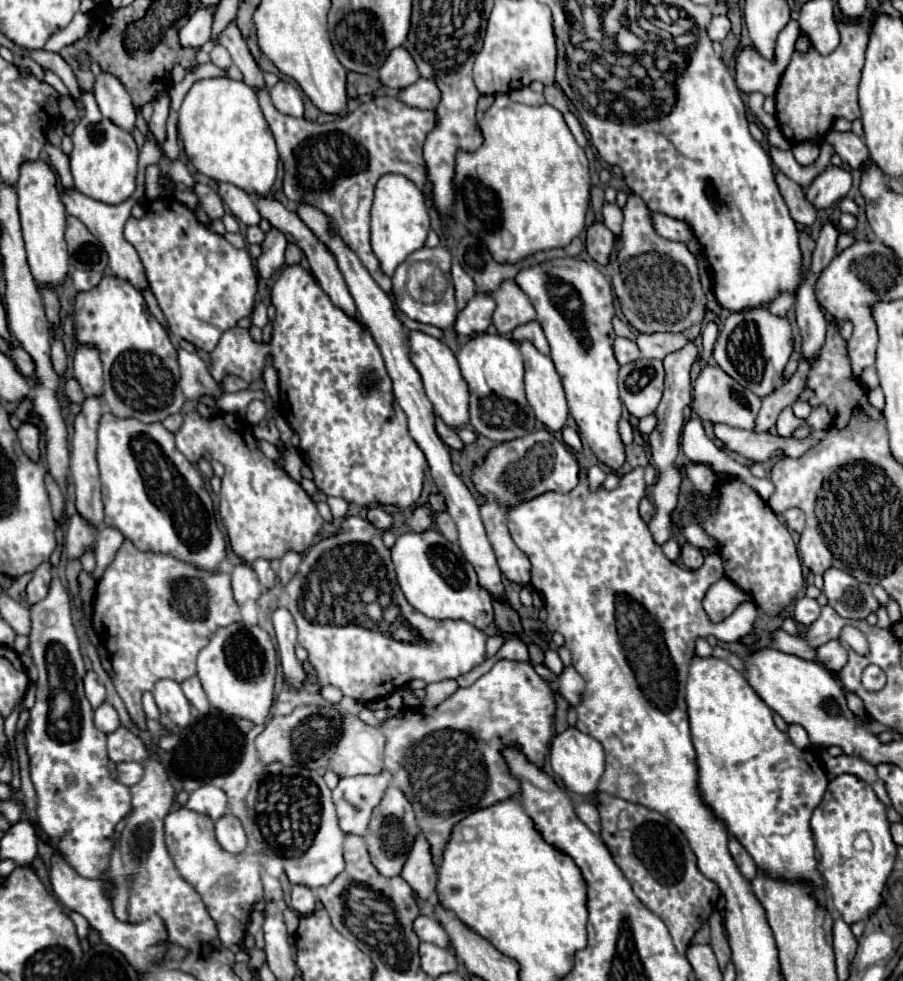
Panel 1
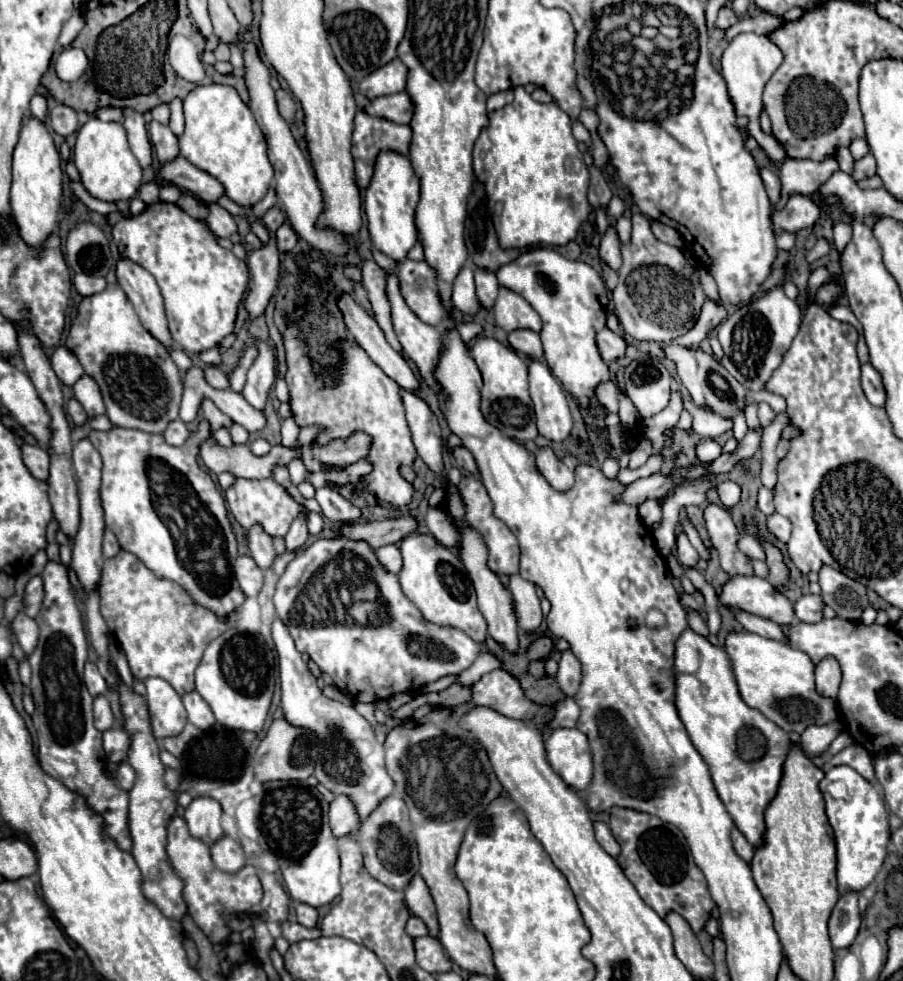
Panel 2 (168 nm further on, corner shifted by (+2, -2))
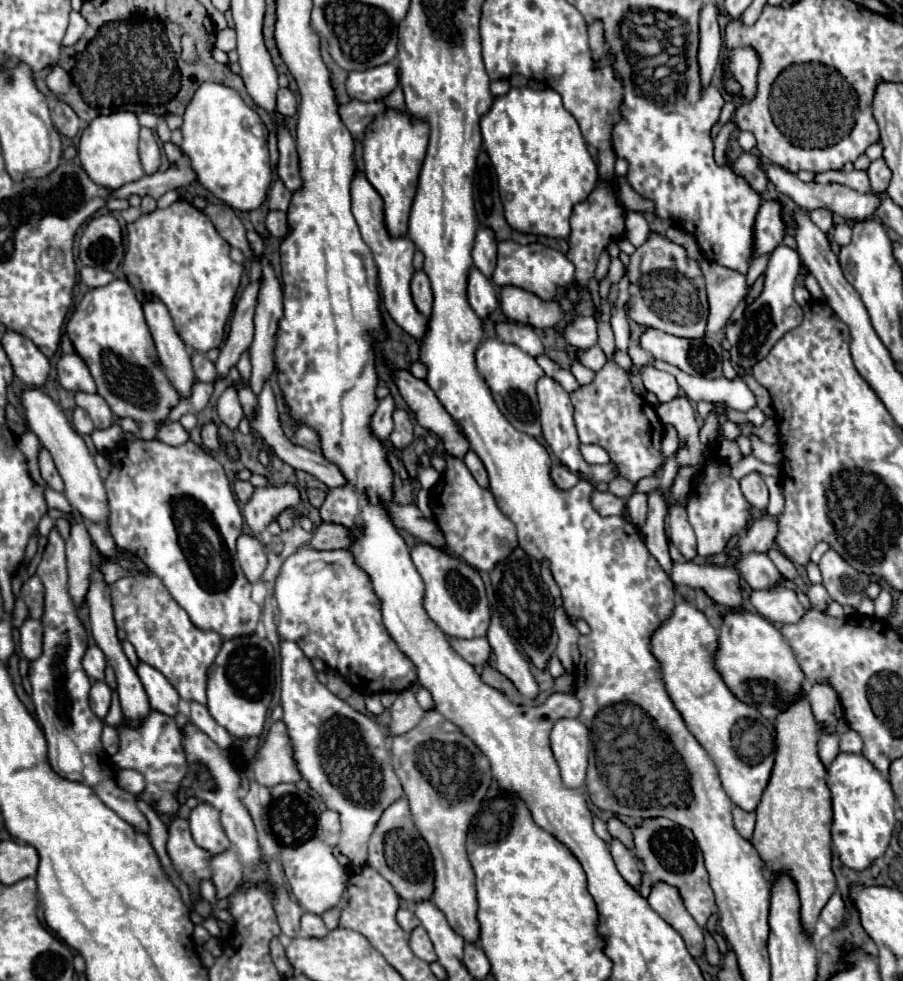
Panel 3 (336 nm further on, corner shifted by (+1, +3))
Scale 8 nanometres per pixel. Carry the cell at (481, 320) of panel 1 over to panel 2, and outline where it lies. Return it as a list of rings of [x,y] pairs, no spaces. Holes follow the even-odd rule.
[[[475,270],[475,286],[477,286],[477,298],[481,308],[491,308],[499,290],[497,276],[487,270]]]

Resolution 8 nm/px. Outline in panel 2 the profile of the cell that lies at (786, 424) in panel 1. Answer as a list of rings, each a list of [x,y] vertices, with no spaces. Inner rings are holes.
[[[761,402],[761,404],[759,404],[759,422],[761,422],[761,426],[771,424],[773,420],[775,420],[775,410],[773,410],[769,404]]]

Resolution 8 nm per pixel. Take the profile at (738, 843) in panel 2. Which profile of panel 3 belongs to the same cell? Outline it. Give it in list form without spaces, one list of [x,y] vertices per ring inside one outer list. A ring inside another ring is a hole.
[[[734,807],[732,815],[734,815],[734,825],[736,825],[738,833],[744,839],[750,839],[752,833],[754,833],[754,825],[756,825],[756,813],[754,811],[744,811],[740,807]]]

